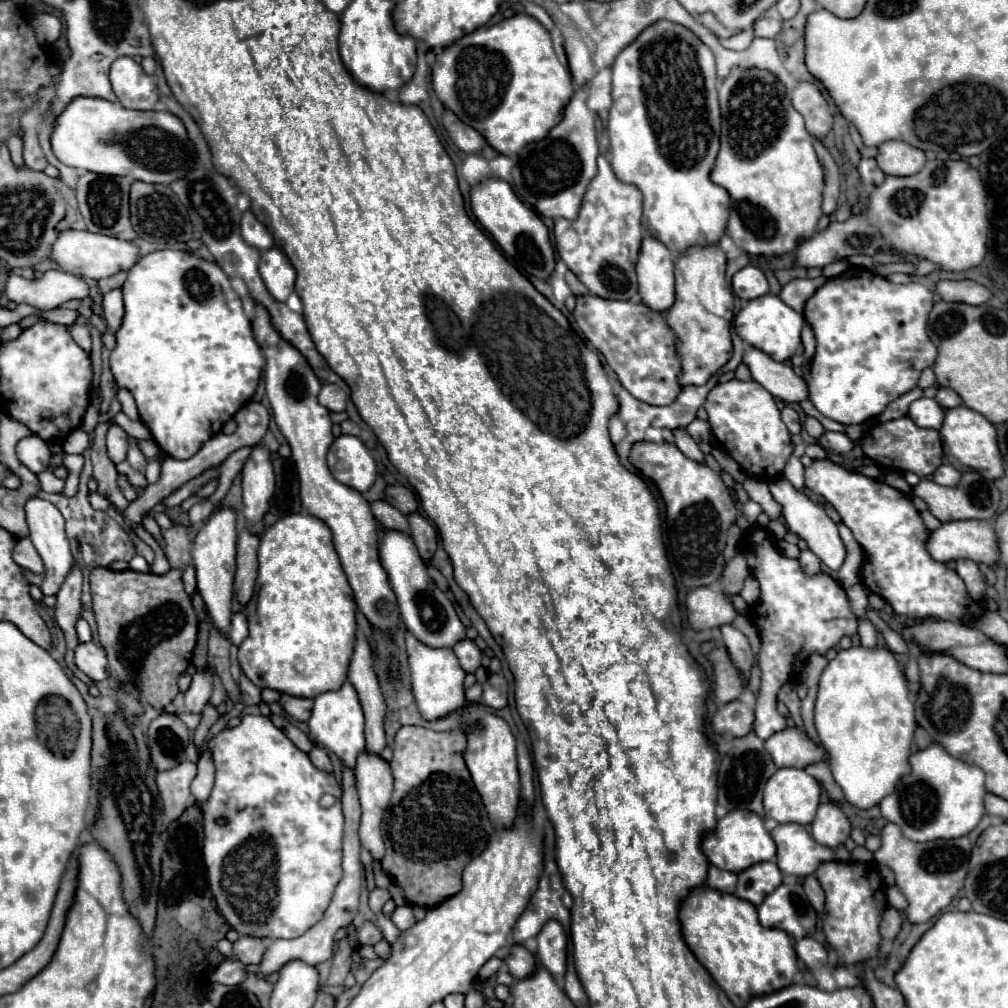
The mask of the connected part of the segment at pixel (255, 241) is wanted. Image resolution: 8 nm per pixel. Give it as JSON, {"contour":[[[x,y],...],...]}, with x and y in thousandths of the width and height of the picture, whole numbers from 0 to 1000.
{"contour":[[[249,209],[241,211],[239,217],[239,235],[243,237],[243,241],[251,243],[257,249],[265,249],[271,245],[271,235],[269,231],[263,227],[263,223],[259,223],[253,213]]]}

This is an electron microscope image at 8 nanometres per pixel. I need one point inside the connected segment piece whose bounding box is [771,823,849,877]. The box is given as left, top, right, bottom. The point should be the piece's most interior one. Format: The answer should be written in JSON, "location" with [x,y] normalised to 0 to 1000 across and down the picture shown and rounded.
{"location":[791,847]}

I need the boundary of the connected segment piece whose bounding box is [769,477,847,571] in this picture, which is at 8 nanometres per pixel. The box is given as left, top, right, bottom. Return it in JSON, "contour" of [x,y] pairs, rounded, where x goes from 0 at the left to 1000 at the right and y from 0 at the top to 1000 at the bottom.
{"contour":[[[779,473],[769,475],[763,483],[765,483],[765,489],[767,489],[769,497],[775,499],[775,503],[777,503],[777,515],[779,515],[783,527],[785,527],[785,529],[791,529],[795,535],[799,535],[801,541],[803,541],[803,545],[805,545],[822,564],[832,566],[832,563],[834,563],[836,557],[838,557],[840,547],[838,547],[838,541],[836,541],[836,537],[834,537],[834,533],[832,533],[830,521],[820,513],[820,509],[816,507],[816,503],[811,501],[811,499],[807,499],[799,489],[791,487]]]}

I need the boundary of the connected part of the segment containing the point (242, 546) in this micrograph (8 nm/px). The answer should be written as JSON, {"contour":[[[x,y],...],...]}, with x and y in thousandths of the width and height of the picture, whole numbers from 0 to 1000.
{"contour":[[[241,525],[235,537],[235,568],[233,568],[233,590],[241,602],[249,596],[253,586],[255,543],[257,543],[257,533]]]}

